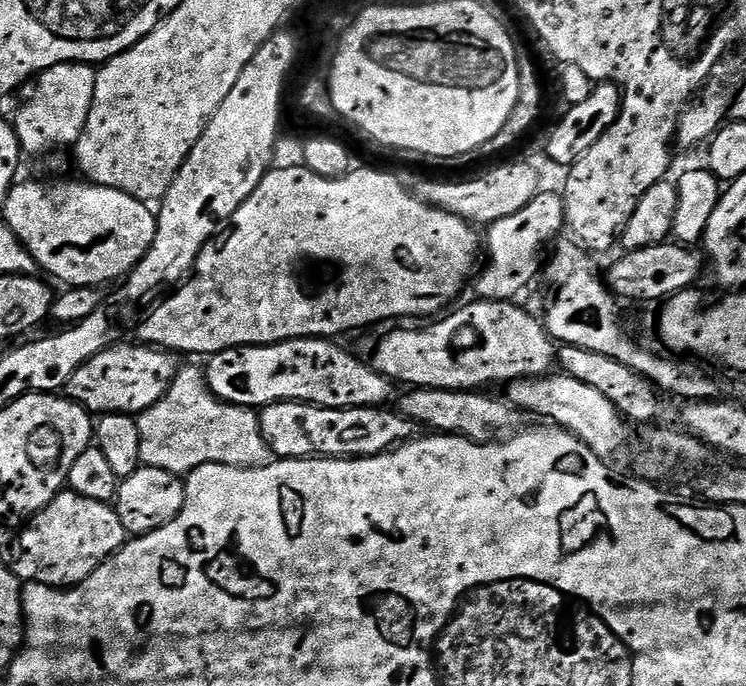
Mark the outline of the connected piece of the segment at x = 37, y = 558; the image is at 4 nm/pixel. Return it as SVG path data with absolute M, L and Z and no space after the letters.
M71 490L59 492L37 516L32 517L7 545L6 563L22 582L75 588L102 566L129 539L115 507L94 502Z

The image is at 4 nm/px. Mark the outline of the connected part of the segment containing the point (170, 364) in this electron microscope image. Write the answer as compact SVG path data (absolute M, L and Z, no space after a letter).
M117 342L102 354L90 358L70 378L66 392L77 404L93 414L106 412L145 412L170 390L178 371L177 357L163 349L154 348L143 342L124 344Z

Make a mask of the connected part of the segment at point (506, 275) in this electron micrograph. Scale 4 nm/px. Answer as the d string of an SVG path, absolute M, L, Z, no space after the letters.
M541 190L533 200L526 202L526 206L522 206L522 210L518 210L518 214L510 214L510 218L502 218L498 222L487 225L486 256L488 252L489 264L485 266L484 273L482 273L482 268L482 271L479 273L479 275L475 277L475 295L481 300L506 300L509 302L515 301L517 299L516 295L518 295L519 292L522 291L523 288L535 278L535 276L537 279L537 277L541 275L542 256L540 260L540 251L542 251L544 247L547 249L549 245L551 245L553 241L555 241L557 237L561 235L559 232L561 231L563 233L565 228L566 225L564 223L563 195L561 195L559 191L548 192L548 190Z

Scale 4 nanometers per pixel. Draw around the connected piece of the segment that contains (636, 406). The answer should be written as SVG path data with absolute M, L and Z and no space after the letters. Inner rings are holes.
M565 344L557 347L556 358L559 371L565 372L570 378L578 378L578 382L586 382L586 386L594 386L594 390L599 390L605 398L610 398L610 402L614 402L625 420L633 425L648 424L659 414L661 393L650 381L642 378L642 374L634 374L630 366L622 366L620 362L614 362L602 354L593 354L590 350Z

